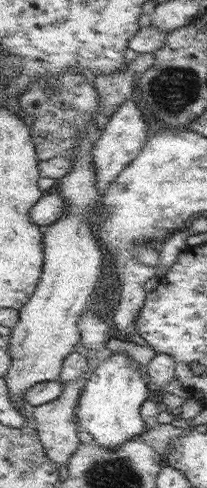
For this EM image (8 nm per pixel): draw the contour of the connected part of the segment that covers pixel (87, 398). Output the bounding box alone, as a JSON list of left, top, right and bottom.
[77,353,150,450]

